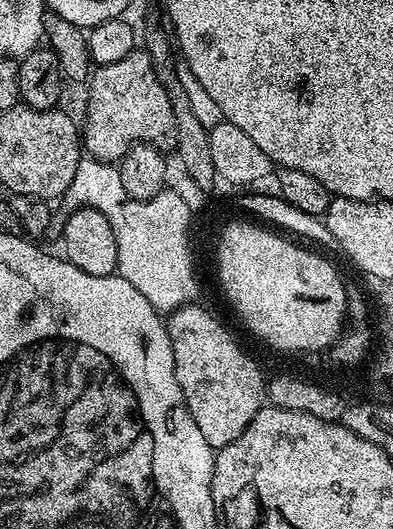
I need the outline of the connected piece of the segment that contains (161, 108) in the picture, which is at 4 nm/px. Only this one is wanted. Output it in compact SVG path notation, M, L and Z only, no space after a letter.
M144 49L130 52L114 65L96 67L88 86L88 124L82 127L82 147L91 158L115 164L136 143L159 144L175 132L168 88L161 82Z

